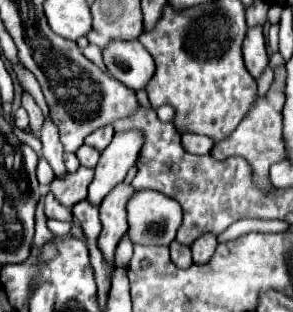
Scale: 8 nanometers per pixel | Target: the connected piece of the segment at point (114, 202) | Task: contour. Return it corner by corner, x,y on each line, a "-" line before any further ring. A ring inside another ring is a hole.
117,184
101,202
101,224
103,230
99,234
97,246
103,252
105,260
113,264
113,252
121,236
127,232
127,202
133,196
131,184

